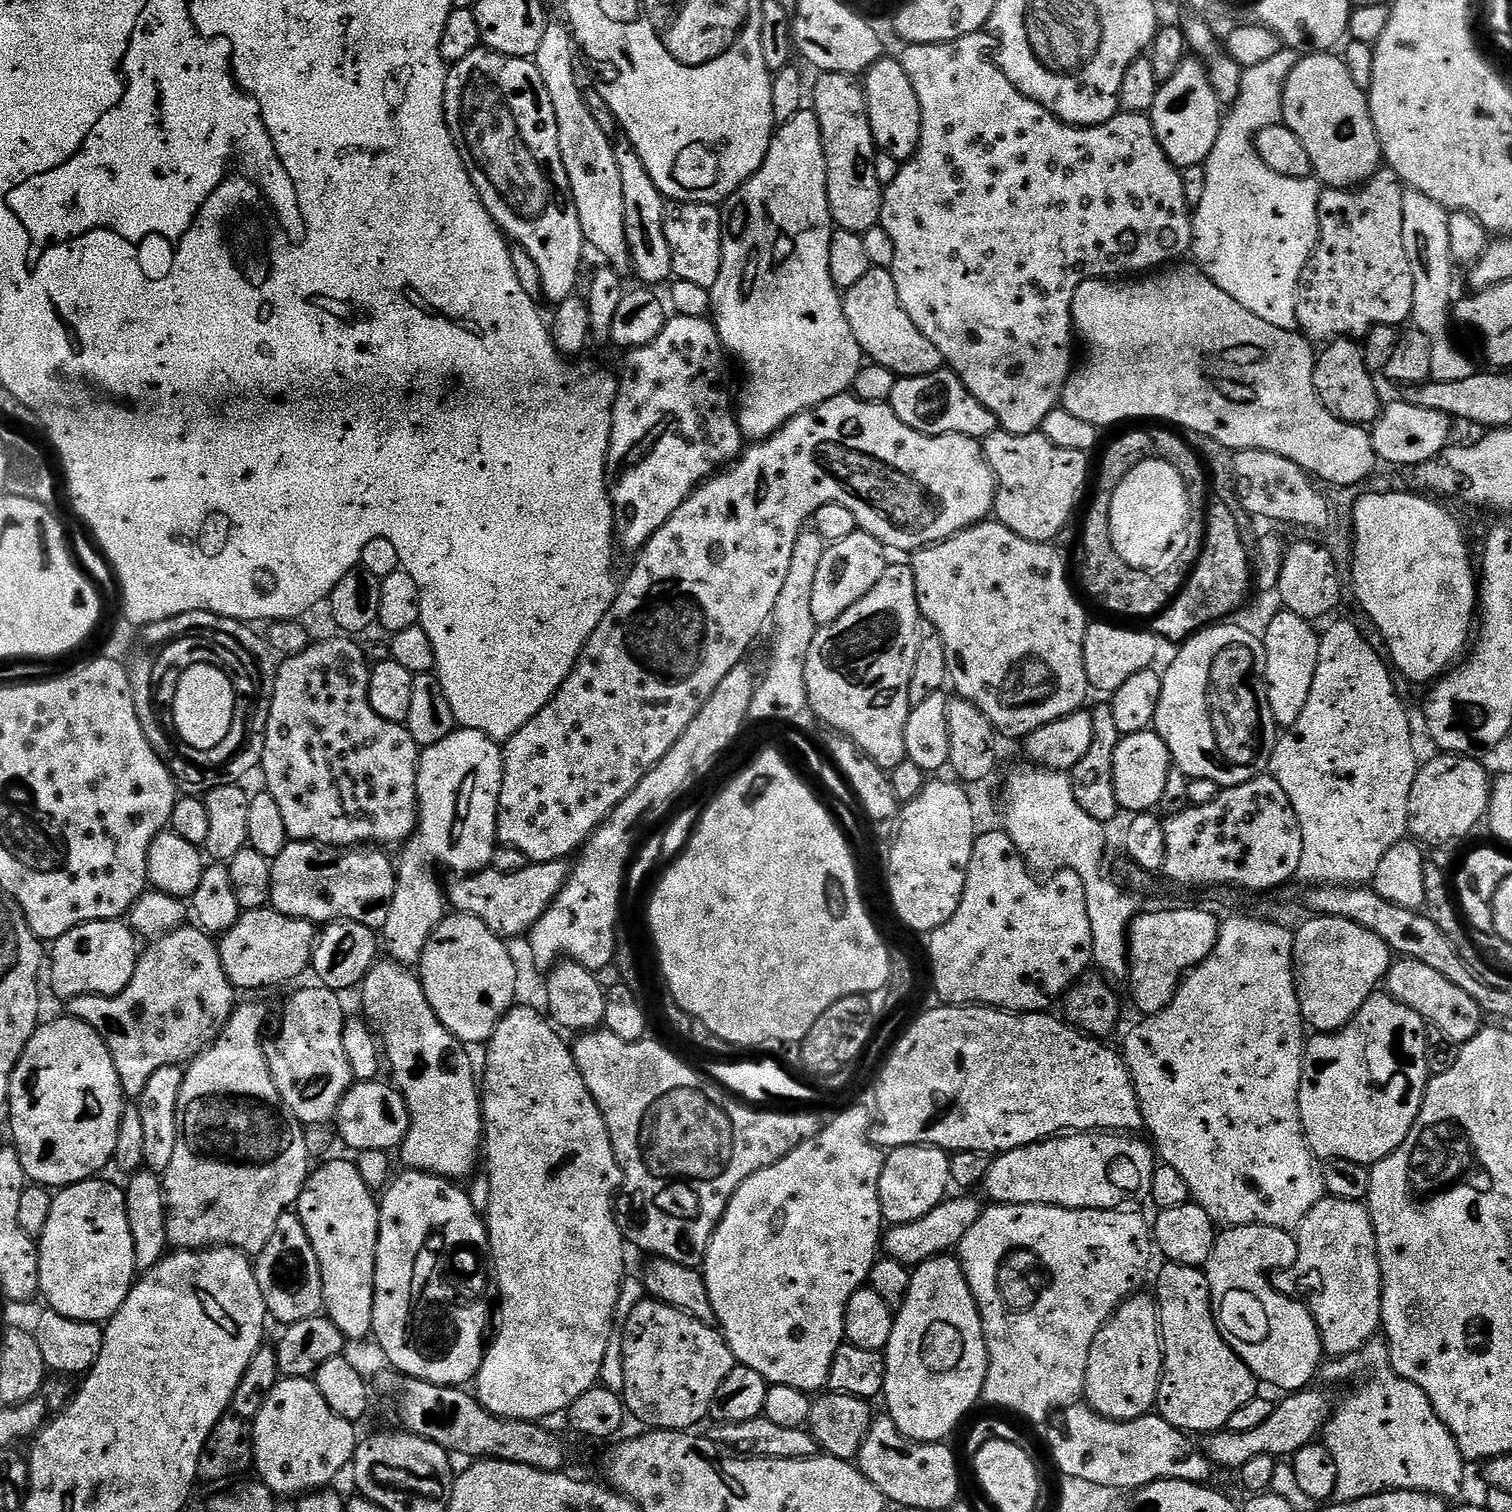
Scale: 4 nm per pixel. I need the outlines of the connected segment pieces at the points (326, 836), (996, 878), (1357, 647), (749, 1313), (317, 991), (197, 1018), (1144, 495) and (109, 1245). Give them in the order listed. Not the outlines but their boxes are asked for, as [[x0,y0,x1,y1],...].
[[260,634,422,850],[927,830,1093,1013],[1270,619,1417,886],[702,1108,886,1394],[266,987,354,1126],[67,926,237,1098],[1110,458,1189,569],[38,1178,138,1325]]

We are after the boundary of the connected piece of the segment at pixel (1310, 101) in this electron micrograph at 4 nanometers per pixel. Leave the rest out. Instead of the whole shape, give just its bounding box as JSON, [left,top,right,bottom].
[1282,52,1381,188]

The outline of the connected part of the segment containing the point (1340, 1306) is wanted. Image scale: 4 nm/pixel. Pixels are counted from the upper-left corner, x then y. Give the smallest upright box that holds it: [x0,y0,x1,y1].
[1269,1195,1381,1358]

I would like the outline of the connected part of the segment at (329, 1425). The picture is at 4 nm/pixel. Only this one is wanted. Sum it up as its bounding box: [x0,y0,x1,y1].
[252,1376,358,1498]

